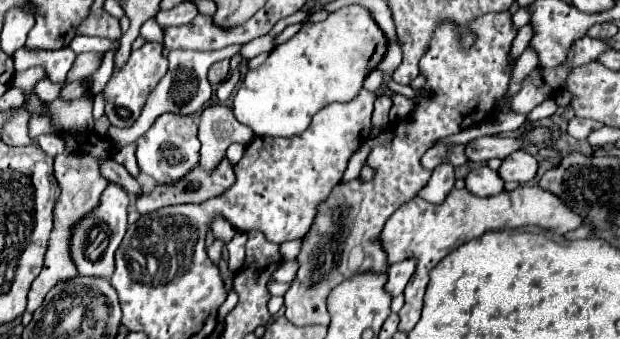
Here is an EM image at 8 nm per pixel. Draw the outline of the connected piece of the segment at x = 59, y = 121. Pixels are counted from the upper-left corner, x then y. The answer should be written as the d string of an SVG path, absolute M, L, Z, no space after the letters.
M32 93L24 105L24 111L34 113L38 111L40 115L48 117L54 127L66 129L66 131L94 131L94 119L92 119L92 95L86 93L80 99L74 101L62 101L56 99L52 103L42 101L36 93Z

